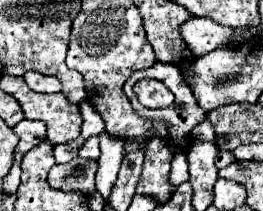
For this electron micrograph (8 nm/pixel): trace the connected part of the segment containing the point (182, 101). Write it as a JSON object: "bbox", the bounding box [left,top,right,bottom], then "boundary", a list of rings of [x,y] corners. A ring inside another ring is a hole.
{"bbox":[123,62,206,152],"boundary":[[[156,62],[154,66],[150,66],[150,68],[146,68],[146,70],[138,70],[138,72],[134,72],[132,76],[130,76],[130,80],[126,82],[123,86],[123,91],[126,96],[128,96],[128,100],[130,100],[130,104],[132,104],[132,108],[136,110],[136,114],[140,114],[144,120],[152,120],[152,122],[164,122],[166,124],[166,132],[168,132],[168,136],[164,138],[166,140],[166,144],[174,150],[174,152],[182,152],[182,150],[186,150],[188,146],[190,146],[190,142],[192,142],[192,128],[196,126],[196,124],[200,124],[204,118],[206,118],[206,112],[196,104],[196,100],[194,100],[194,96],[192,96],[192,90],[188,88],[188,84],[184,84],[184,80],[180,80],[180,70],[170,62],[170,64],[166,64],[166,62]],[[142,76],[170,76],[170,88],[172,88],[172,94],[176,96],[174,98],[174,102],[170,104],[170,108],[160,108],[160,110],[150,110],[150,108],[144,108],[140,102],[138,102],[138,98],[136,98],[136,94],[132,92],[132,86],[136,84],[136,80],[140,80]]]}

